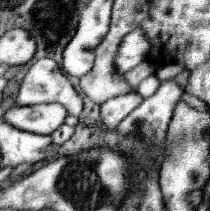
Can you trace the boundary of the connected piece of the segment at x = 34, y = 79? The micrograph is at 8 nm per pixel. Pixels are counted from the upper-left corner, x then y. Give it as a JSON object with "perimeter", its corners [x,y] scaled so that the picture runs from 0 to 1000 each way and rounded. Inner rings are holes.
{"perimeter":[[[195,275],[138,322],[81,455],[90,502],[157,502],[205,483],[281,483],[348,550],[376,550],[395,521],[386,455],[357,436],[348,398],[290,341],[271,294],[233,275]]]}

